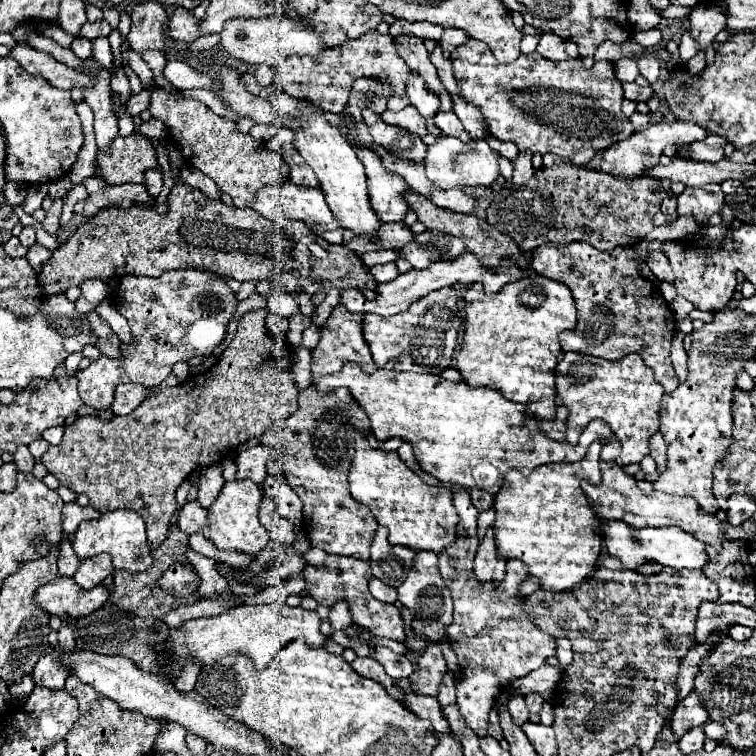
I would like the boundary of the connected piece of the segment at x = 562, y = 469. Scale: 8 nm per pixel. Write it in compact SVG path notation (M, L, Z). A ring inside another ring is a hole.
M592 442L588 454L580 462L560 462L560 464L546 464L534 468L528 476L522 476L518 470L510 470L502 490L494 496L494 510L496 510L496 546L502 558L518 558L530 568L530 576L536 576L542 582L542 590L562 592L570 590L572 586L580 584L582 580L590 578L594 572L600 550L602 550L602 522L596 510L590 506L586 494L582 492L582 480L590 484L600 482L600 458L602 444Z

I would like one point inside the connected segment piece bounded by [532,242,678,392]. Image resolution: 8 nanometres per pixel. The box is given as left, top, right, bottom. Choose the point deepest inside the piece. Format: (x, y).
(620, 312)

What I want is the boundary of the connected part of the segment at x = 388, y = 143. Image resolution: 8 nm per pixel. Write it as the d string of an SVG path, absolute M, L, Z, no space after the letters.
M366 108L362 114L364 114L364 122L368 124L368 130L372 134L372 140L378 146L382 146L388 152L392 152L400 158L406 158L406 160L414 160L414 162L424 160L426 144L418 136L414 136L398 126L390 126L390 124L382 122L380 114L372 112L370 108Z

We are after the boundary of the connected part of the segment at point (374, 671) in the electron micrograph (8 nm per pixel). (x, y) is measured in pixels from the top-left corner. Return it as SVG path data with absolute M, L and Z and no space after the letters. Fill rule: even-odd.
M368 656L368 658L356 658L354 662L352 662L352 668L354 668L354 672L358 672L360 676L364 676L364 678L370 678L370 680L376 680L376 682L380 682L386 690L390 688L390 686L394 686L394 680L384 672L384 668L382 668L382 664L380 662L376 662L372 656Z

